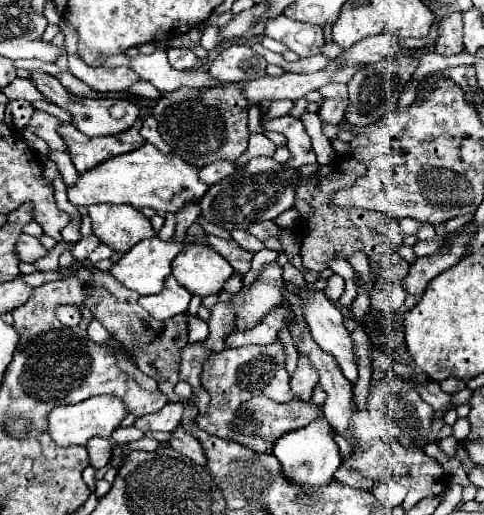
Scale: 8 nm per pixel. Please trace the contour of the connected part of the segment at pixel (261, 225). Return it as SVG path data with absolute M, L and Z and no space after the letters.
M258 221L258 223L250 225L250 229L248 229L248 233L252 233L254 237L258 237L260 241L266 241L270 237L280 239L280 231L282 229L274 221Z

